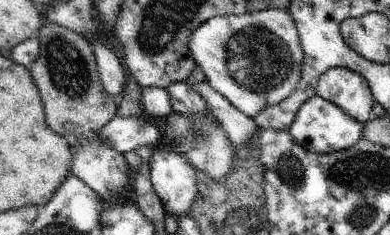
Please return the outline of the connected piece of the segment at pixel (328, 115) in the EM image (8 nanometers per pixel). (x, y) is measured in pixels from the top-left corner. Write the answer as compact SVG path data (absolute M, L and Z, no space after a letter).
M314 95L302 104L288 132L307 151L317 155L327 155L354 146L354 143L358 142L358 139L363 136L364 125L364 123L354 120L335 104Z

